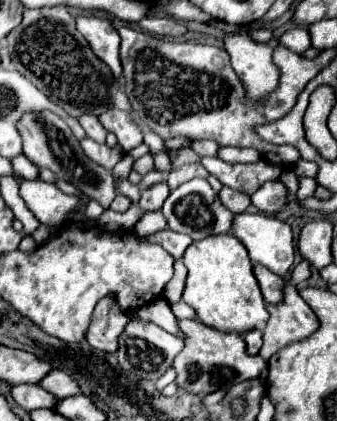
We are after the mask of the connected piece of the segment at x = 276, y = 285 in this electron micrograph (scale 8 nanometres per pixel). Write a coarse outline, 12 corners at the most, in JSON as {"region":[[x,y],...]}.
{"region":[[260,264],[254,266],[266,302],[280,304],[284,278]]}

